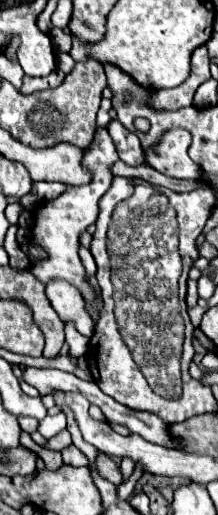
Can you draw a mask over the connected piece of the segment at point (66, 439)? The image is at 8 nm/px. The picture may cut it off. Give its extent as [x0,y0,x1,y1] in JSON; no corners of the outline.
[46,429,72,451]

